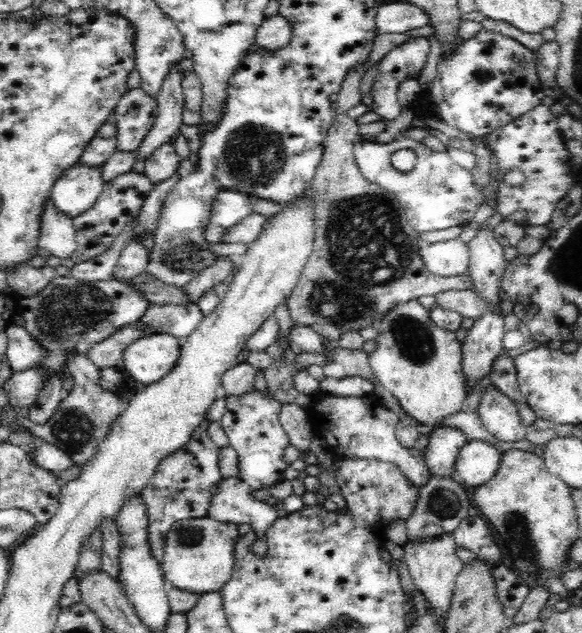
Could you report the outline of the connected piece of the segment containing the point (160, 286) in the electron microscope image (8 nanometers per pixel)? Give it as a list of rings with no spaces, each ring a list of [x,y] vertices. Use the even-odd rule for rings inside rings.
[[[141,273],[133,279],[127,279],[127,284],[137,288],[151,304],[157,305],[183,305],[189,303],[185,288],[183,286],[173,286],[159,281],[149,273]]]

